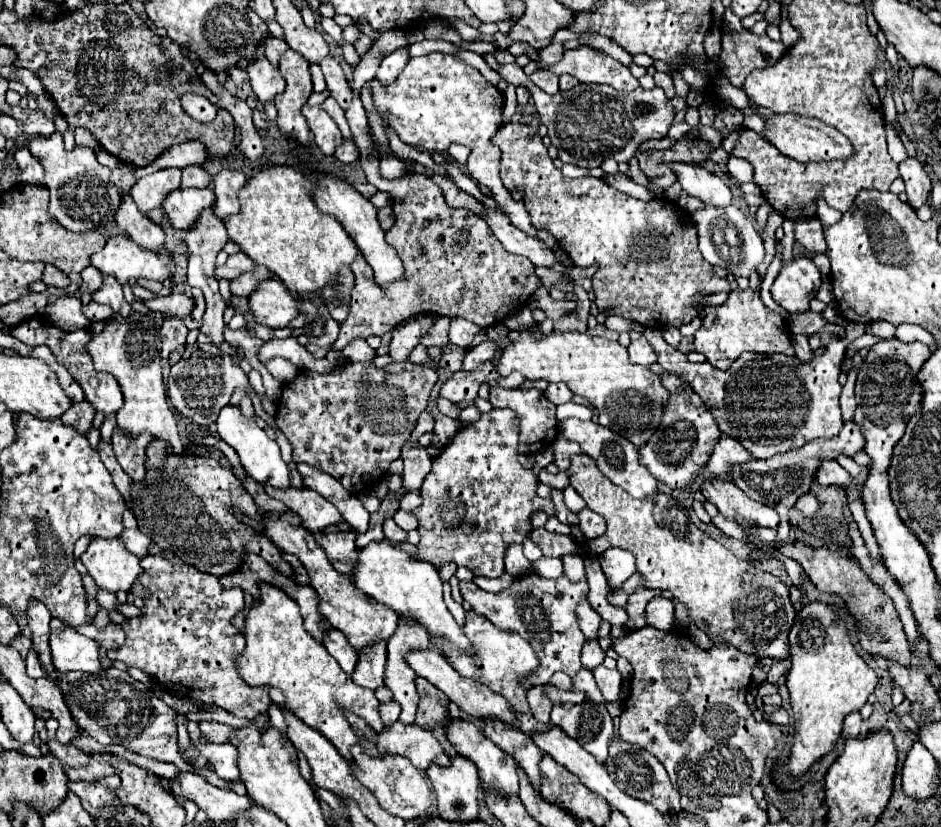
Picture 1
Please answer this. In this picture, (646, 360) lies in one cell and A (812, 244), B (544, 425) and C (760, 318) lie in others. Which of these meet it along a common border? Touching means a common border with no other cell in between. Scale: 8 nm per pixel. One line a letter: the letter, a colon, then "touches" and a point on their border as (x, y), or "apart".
A: apart
B: apart
C: apart

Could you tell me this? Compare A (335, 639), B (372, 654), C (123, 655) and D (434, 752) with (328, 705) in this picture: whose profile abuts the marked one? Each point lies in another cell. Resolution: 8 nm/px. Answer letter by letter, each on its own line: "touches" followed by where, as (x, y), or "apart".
A: touches (335, 659)
B: touches (361, 685)
C: touches (237, 667)
D: touches (365, 721)

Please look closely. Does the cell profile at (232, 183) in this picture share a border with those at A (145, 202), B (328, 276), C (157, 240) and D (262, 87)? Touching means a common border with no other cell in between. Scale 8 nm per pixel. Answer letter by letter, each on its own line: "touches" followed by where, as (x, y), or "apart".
A: apart
B: touches (238, 201)
C: apart
D: apart

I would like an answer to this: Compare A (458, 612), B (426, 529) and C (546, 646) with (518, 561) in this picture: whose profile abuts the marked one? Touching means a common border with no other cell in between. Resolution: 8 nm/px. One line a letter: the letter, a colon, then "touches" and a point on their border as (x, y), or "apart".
A: apart
B: touches (505, 551)
C: touches (523, 575)

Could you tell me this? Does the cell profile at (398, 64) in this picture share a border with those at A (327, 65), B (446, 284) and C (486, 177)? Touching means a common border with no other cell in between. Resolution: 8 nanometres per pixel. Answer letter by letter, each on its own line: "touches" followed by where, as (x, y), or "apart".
A: apart
B: touches (386, 55)
C: touches (396, 78)

